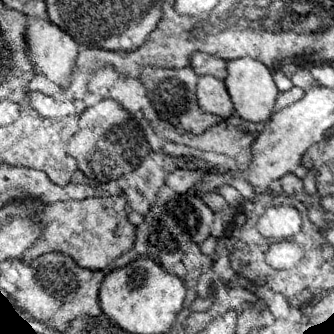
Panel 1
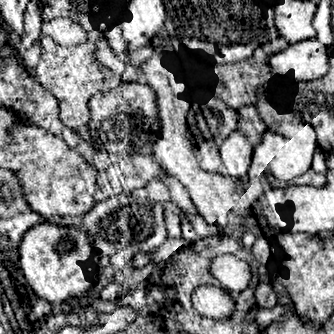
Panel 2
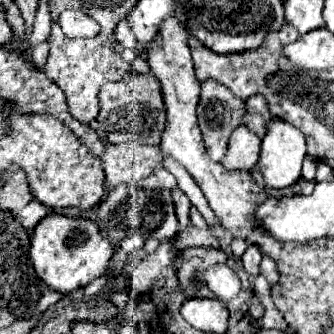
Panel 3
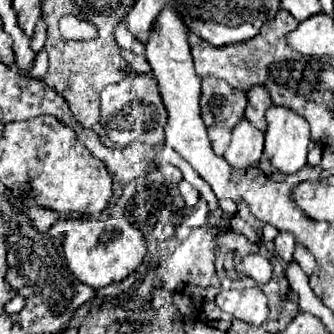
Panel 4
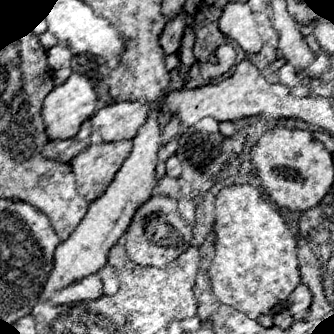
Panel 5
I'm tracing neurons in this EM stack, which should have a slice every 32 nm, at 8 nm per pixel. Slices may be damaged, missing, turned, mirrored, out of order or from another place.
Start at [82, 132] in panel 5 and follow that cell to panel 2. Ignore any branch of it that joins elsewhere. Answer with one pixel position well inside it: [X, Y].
[249, 120]

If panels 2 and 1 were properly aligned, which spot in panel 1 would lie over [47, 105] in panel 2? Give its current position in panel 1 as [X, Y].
[36, 182]

